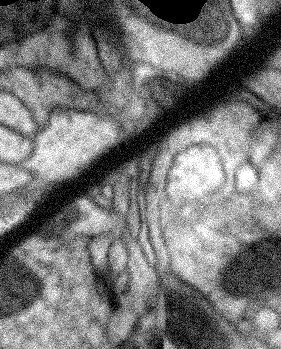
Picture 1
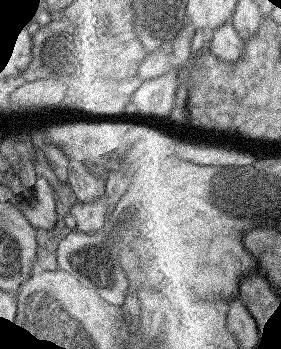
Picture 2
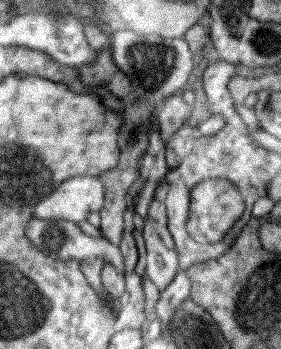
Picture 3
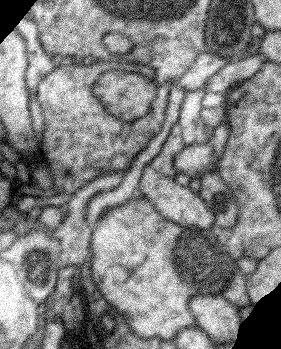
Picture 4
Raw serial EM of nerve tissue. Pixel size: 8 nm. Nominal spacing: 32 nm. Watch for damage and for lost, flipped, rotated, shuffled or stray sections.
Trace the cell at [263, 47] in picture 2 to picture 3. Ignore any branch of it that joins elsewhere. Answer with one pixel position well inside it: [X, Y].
[38, 313]

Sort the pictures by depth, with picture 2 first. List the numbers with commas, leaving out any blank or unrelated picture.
2, 3, 1, 4

